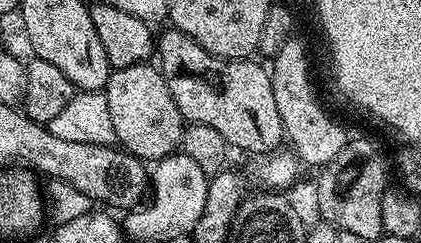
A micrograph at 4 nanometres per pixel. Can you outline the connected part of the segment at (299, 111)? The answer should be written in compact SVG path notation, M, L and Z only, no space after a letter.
M298 38L286 40L270 61L273 98L277 101L277 114L281 114L283 134L290 151L304 165L312 164L315 170L333 162L337 154L347 144L349 133L319 105L315 97L315 88L311 85L311 60L307 57L307 48Z

